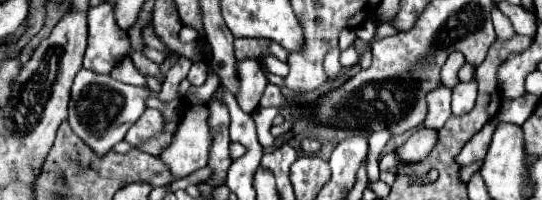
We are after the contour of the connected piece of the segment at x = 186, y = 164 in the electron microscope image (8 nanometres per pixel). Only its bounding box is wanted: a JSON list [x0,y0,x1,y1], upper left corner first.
[157,105,211,181]

